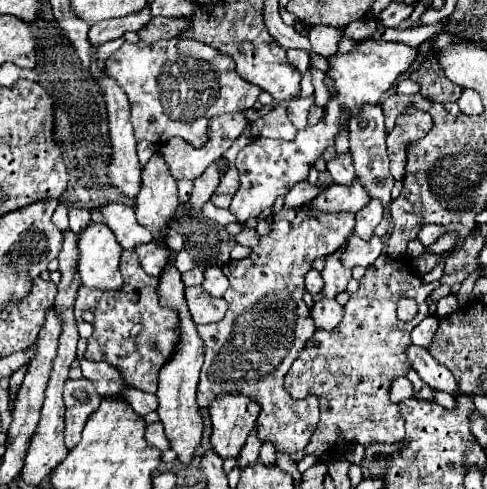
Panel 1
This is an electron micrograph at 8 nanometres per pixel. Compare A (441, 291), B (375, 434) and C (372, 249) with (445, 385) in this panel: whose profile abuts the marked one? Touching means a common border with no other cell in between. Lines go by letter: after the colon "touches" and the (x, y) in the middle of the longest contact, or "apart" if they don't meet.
A: apart
B: touches (407, 356)
C: apart

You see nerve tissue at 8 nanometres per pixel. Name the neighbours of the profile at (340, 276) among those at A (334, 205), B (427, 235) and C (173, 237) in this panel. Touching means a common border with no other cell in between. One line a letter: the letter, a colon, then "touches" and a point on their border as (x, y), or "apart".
A: apart
B: apart
C: apart

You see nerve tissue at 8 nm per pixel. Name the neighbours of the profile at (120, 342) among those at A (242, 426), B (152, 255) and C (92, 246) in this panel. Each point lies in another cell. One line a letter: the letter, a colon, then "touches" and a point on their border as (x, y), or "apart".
A: apart
B: touches (144, 269)
C: touches (120, 274)

